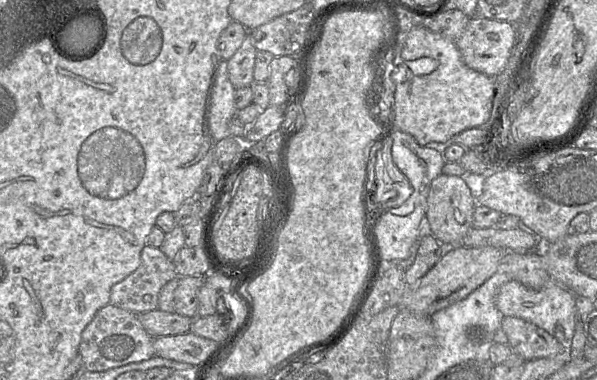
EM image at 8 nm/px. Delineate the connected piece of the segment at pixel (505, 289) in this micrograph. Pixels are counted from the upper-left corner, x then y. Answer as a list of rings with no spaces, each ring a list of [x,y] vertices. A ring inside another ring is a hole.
[[[510,280],[500,288],[495,304],[504,316],[524,319],[547,331],[552,336],[555,326],[559,324],[564,330],[567,348],[569,348],[578,317],[577,297],[562,285],[551,281],[543,288],[534,290],[516,280]]]

